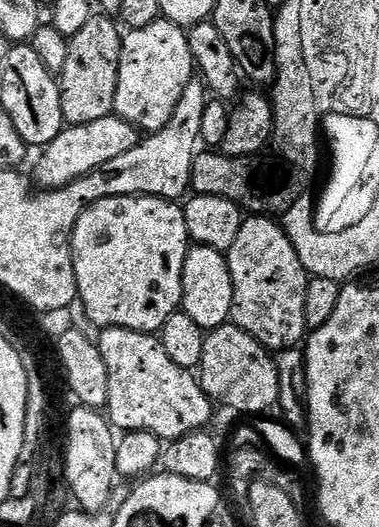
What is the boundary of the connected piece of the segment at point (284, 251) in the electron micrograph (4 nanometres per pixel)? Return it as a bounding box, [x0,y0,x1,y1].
[225,215,308,351]

